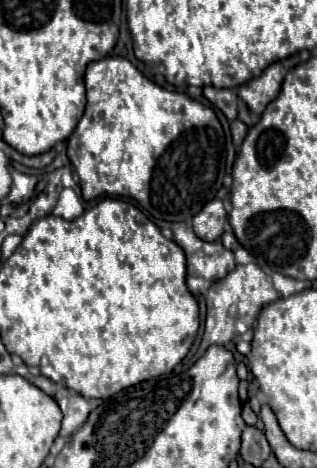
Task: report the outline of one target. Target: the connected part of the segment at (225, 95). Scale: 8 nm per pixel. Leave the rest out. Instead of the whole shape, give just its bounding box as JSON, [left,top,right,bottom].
[203,87,237,119]

